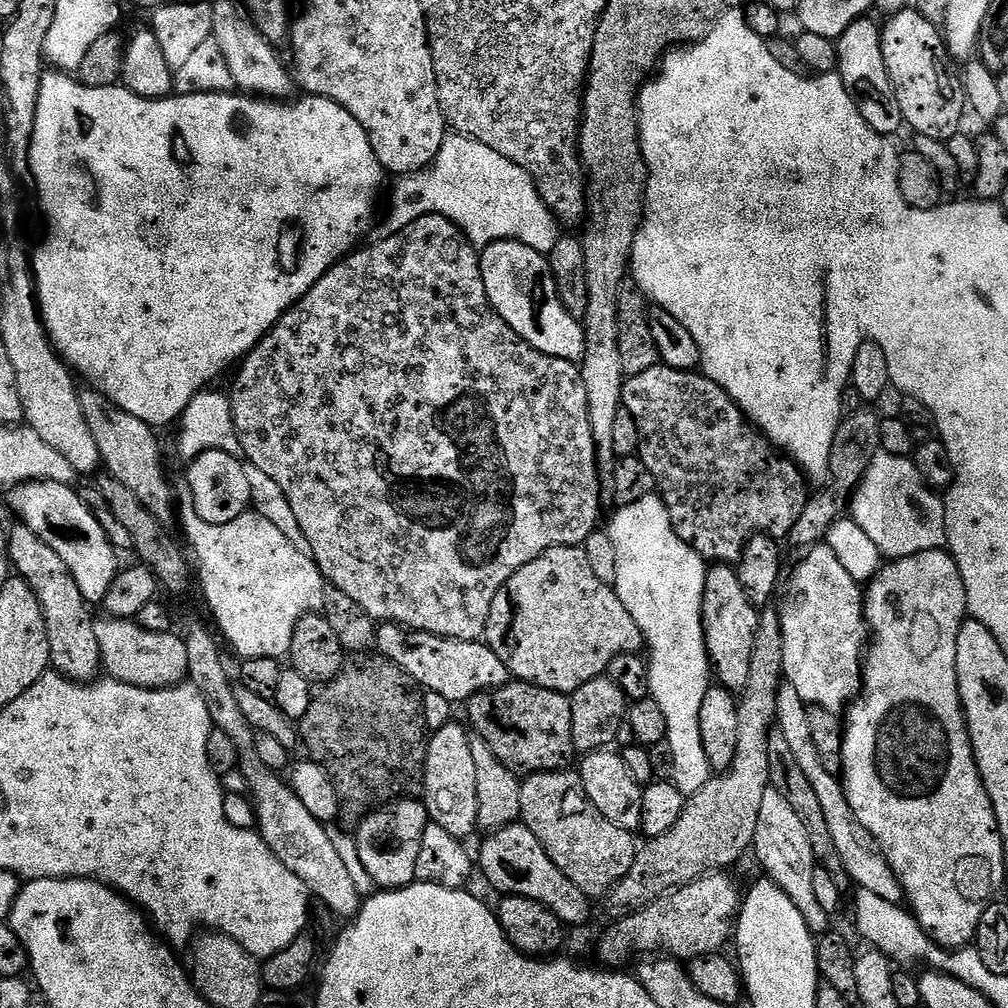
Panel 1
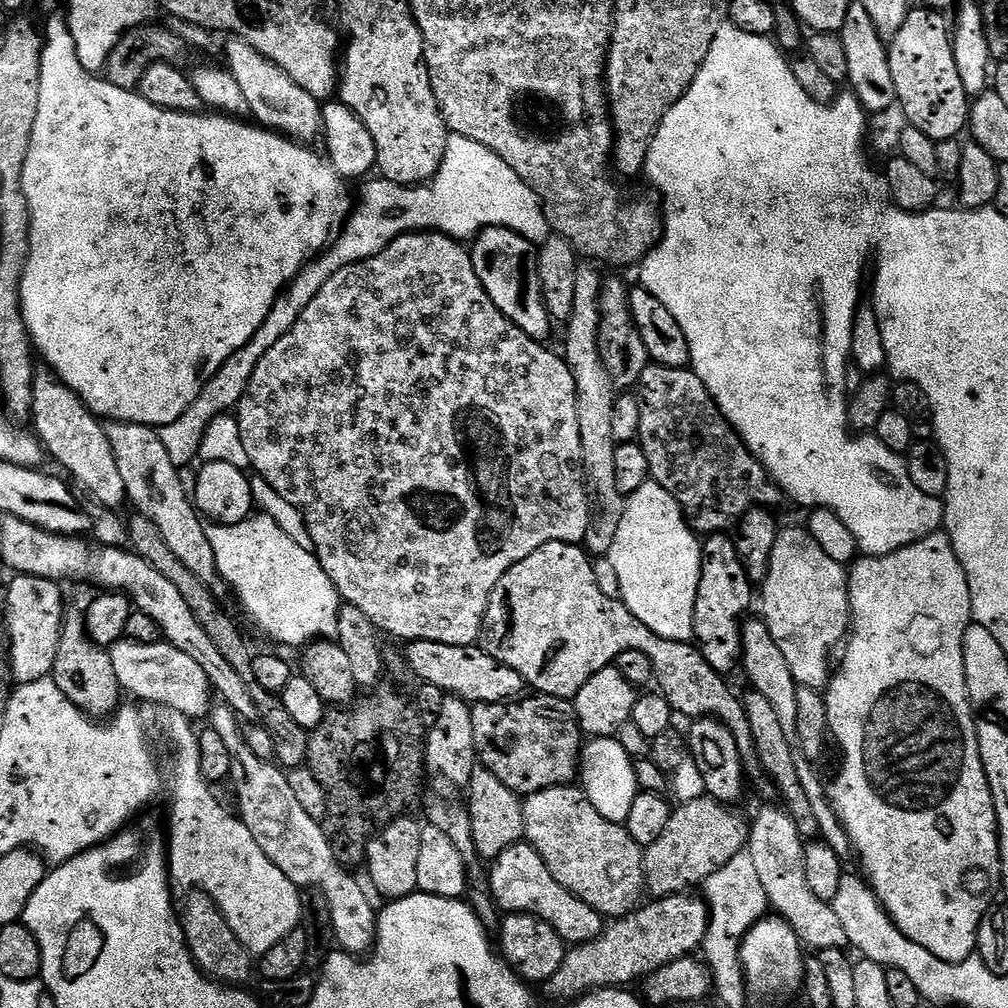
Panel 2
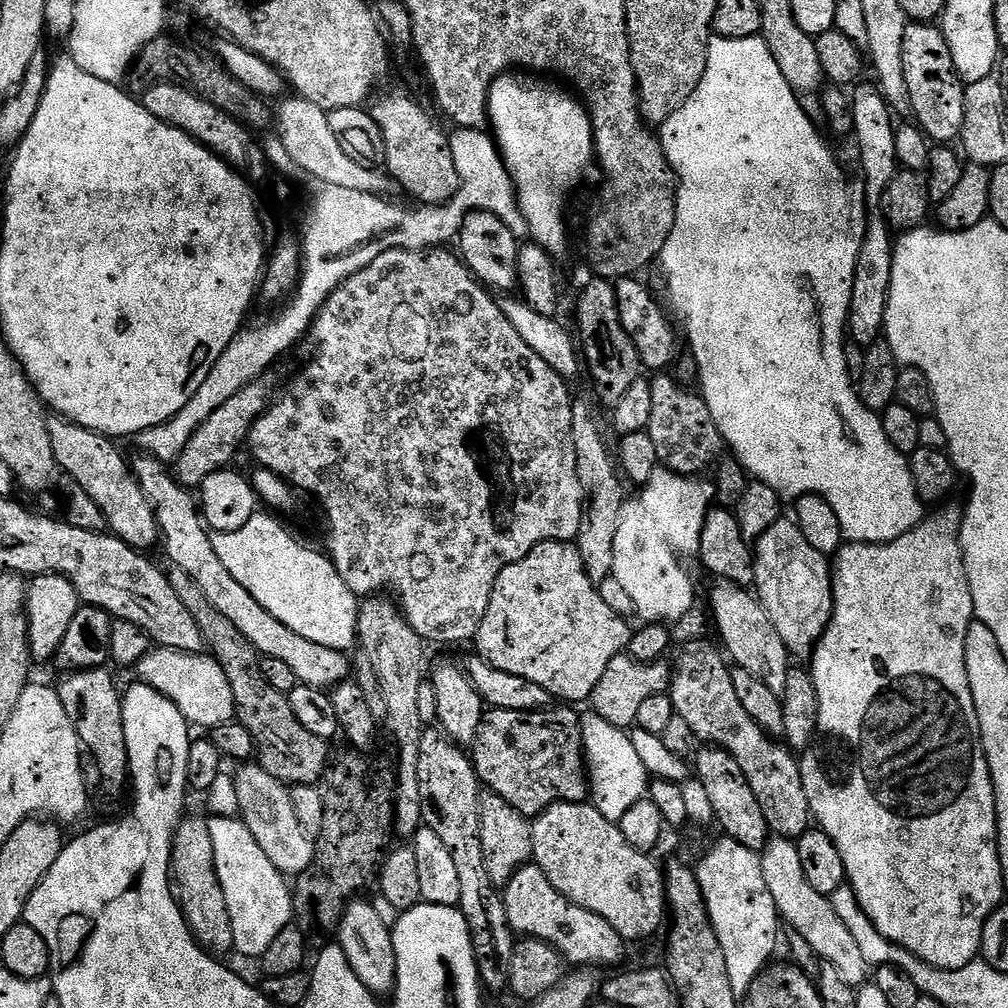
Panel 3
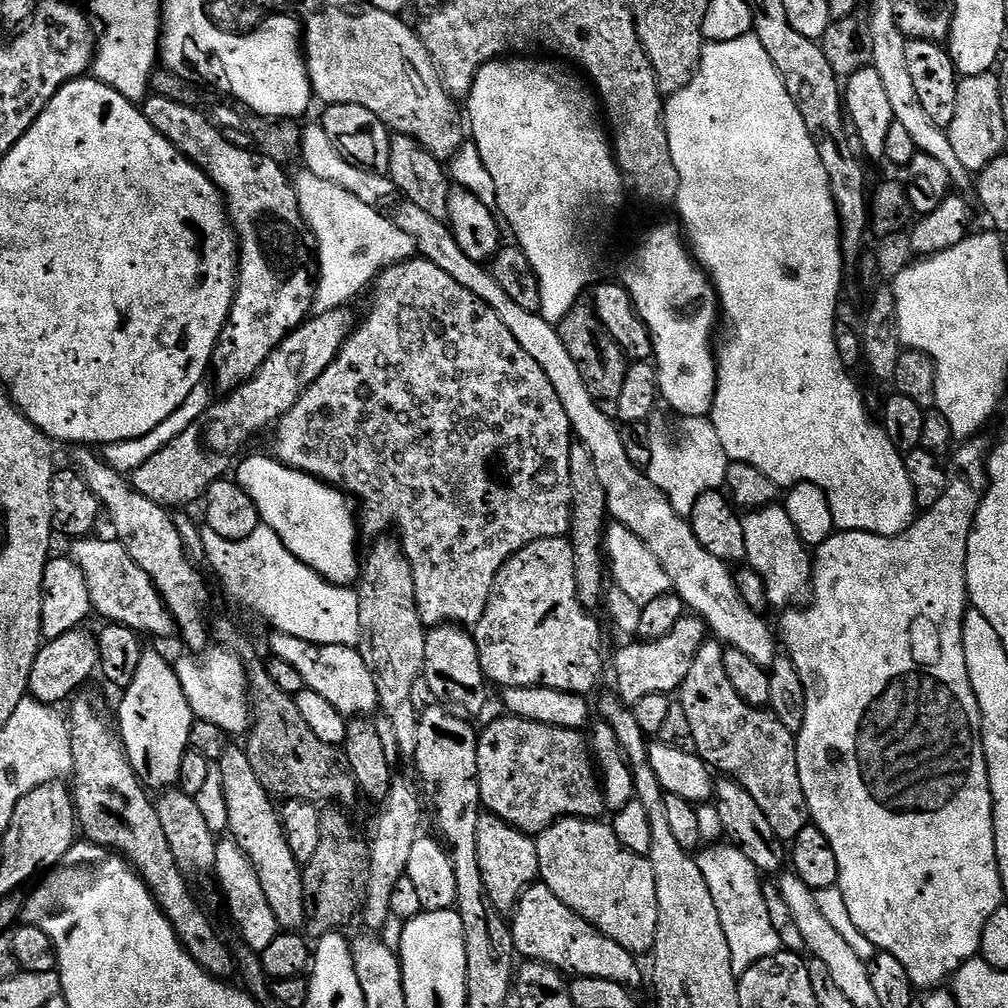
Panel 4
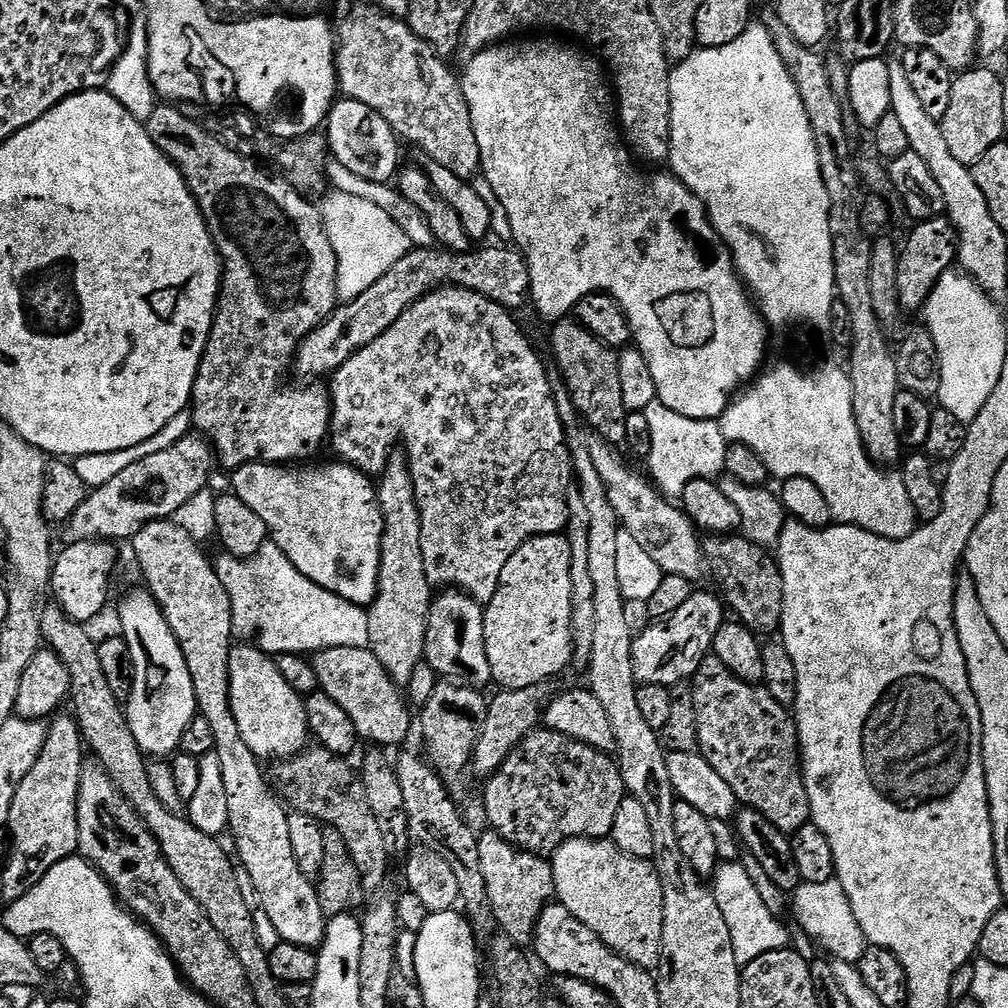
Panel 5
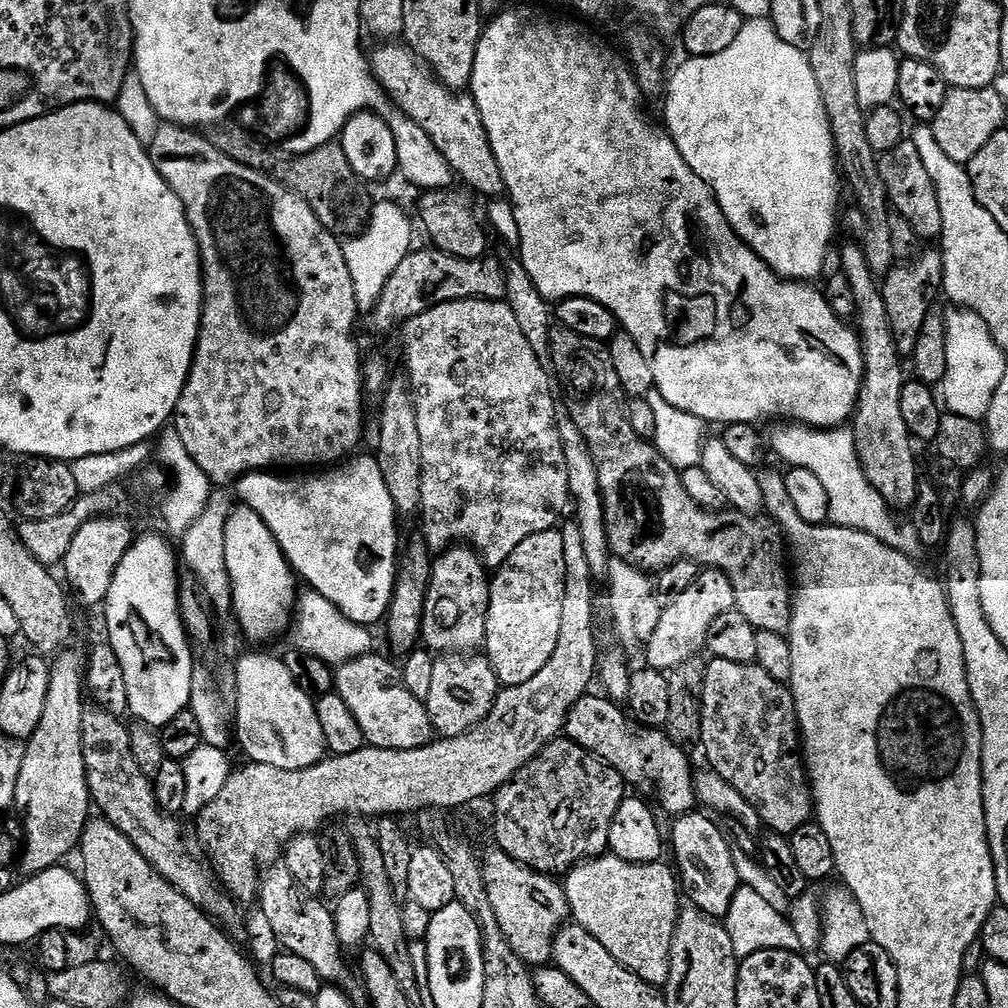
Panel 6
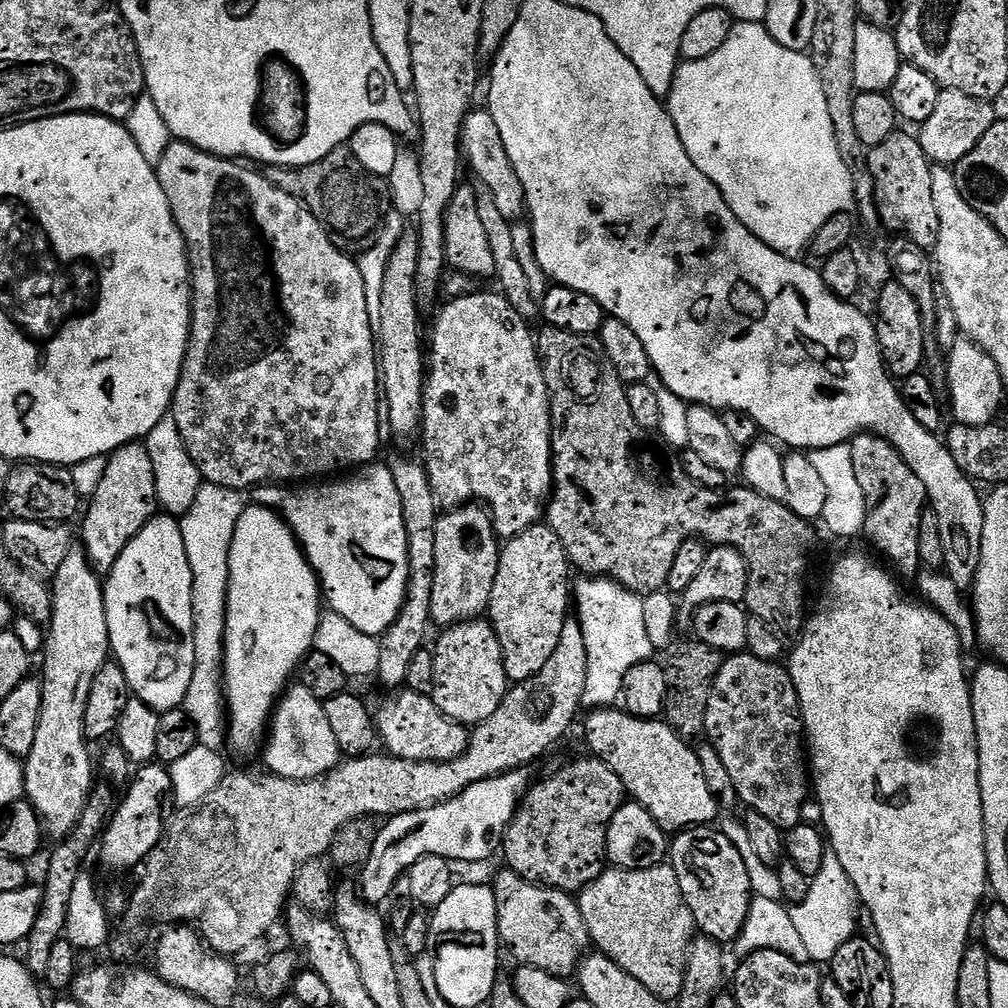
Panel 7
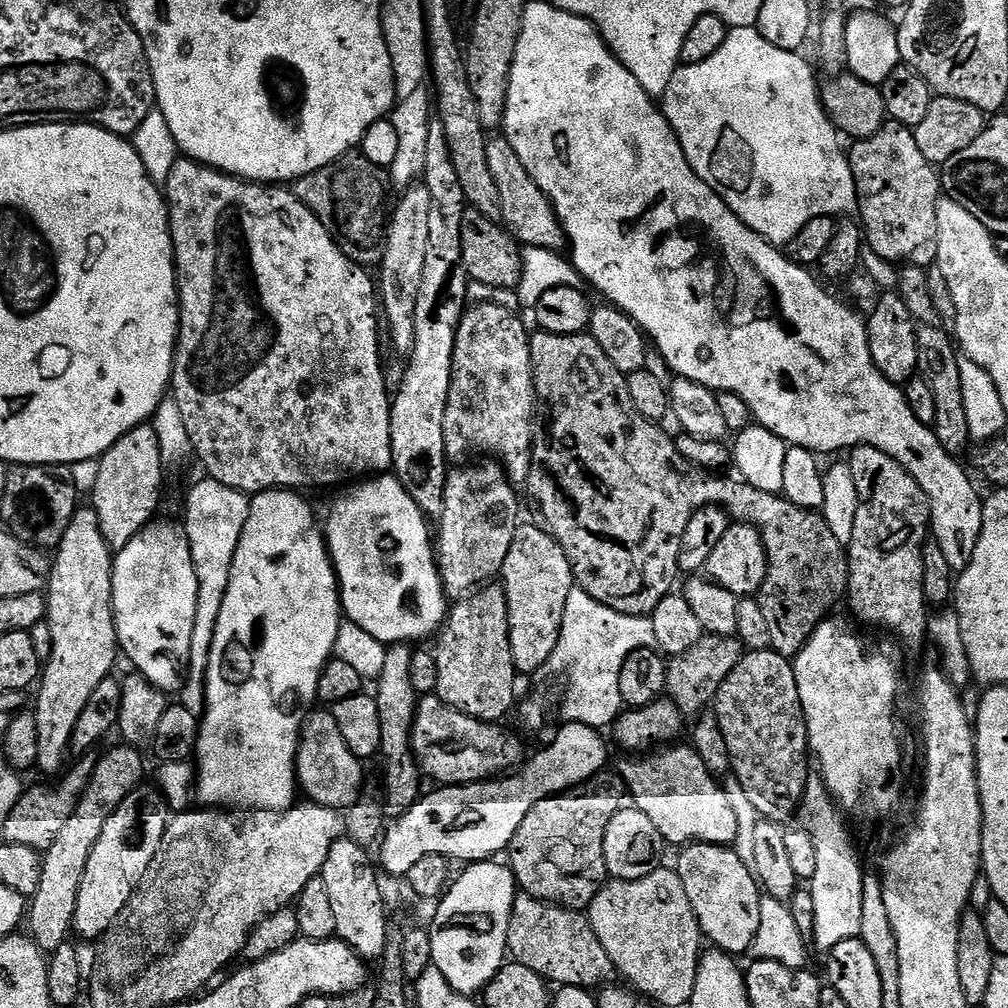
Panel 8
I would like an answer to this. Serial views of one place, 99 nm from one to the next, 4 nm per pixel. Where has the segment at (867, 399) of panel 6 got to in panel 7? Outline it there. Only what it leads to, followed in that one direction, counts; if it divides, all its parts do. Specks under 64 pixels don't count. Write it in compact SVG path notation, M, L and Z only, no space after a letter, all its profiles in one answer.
M861 434L855 436L850 443L854 458L854 475L858 478L858 486L862 486L866 502L862 536L889 560L887 563L901 577L915 577L921 567L918 526L922 522L922 514L926 511L928 491L922 486L918 474L914 474L910 466L906 466L898 450L894 450L894 446L890 446L890 442L886 442L882 437Z

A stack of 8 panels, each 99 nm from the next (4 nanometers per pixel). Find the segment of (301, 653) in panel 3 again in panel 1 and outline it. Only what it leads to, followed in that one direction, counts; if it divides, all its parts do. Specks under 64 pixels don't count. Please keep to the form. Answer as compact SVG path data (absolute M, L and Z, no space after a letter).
M95 390L80 392L82 414L86 414L86 426L98 442L98 454L107 475L113 476L122 486L130 486L142 506L150 510L161 522L168 522L172 516L172 488L168 485L168 476L164 473L164 464L160 461L160 440L157 429L151 424L126 414L126 410L116 408L100 392Z

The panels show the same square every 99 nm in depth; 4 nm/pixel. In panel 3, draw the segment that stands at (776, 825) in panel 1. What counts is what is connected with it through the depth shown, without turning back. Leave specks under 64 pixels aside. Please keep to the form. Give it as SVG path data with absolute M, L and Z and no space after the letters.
M769 839L760 860L762 875L771 897L774 898L779 919L802 934L814 950L814 954L823 963L834 966L834 970L842 974L847 984L863 985L869 979L870 965L866 962L866 958L862 958L862 950L859 949L858 942L850 934L850 930L842 923L842 918L834 914L831 899L818 894L818 890L810 887L810 881L806 879L806 873L802 871L802 861L798 859L796 841Z

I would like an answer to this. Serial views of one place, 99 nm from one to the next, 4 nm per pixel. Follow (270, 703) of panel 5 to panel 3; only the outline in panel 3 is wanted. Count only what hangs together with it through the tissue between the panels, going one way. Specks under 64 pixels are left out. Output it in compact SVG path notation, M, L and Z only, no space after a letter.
M153 647L139 660L134 672L139 679L158 690L188 719L189 725L211 730L230 722L236 715L234 694L230 694L230 682L222 674L222 666L211 655L194 652L176 652L172 648Z

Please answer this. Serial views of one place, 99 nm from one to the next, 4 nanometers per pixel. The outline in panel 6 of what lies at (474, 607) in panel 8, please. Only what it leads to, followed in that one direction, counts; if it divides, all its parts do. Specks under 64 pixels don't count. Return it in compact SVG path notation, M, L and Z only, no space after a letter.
M448 654L434 660L430 696L426 701L433 729L451 738L469 732L490 714L502 685L484 654Z

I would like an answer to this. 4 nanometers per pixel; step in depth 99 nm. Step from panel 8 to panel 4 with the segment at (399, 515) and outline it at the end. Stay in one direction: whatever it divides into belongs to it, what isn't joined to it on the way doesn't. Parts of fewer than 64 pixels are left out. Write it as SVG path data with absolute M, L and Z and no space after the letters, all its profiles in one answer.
M271 455L247 456L235 465L234 479L246 494L250 494L263 527L274 530L278 538L282 538L286 550L310 566L310 570L317 572L323 580L355 585L362 571L362 556L356 553L358 512L353 501L339 488L305 472L287 468Z

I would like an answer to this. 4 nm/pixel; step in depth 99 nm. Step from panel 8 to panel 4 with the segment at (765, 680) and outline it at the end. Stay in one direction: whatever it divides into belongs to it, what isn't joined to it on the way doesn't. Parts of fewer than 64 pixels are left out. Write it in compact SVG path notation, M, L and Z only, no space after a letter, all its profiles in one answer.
M705 639L704 645L694 658L694 666L690 666L688 679L682 682L678 690L678 703L682 710L686 710L686 719L690 722L694 751L709 768L723 774L727 779L737 780L750 794L750 798L758 802L762 814L766 814L770 826L774 826L774 834L778 834L782 841L791 842L798 838L798 834L802 834L802 830L810 822L806 794L802 790L802 778L798 778L797 733L786 730L786 726L778 722L772 711L747 704L738 694L738 690L730 686L730 678L726 678L724 650L725 645L719 640Z

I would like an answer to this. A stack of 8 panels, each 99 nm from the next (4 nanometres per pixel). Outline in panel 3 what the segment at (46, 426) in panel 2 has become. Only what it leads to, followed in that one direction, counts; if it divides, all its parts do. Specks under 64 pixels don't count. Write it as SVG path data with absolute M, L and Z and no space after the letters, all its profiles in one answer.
M53 415L48 421L50 430L50 447L54 450L57 469L64 476L72 476L94 502L98 502L98 510L106 514L111 535L125 540L129 546L137 550L148 550L152 543L161 539L160 527L156 521L156 511L152 503L142 494L142 486L132 472L131 463L115 448L109 437L103 436L89 428L78 426L63 416Z

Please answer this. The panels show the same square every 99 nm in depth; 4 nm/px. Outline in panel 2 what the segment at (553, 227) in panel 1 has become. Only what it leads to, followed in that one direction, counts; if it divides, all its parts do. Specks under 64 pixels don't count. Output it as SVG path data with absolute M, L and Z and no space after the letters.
M449 135L442 166L427 184L409 186L383 178L375 179L367 181L369 184L365 186L364 193L358 196L358 203L353 207L351 216L339 229L332 243L305 264L304 269L292 279L292 283L285 287L282 295L274 302L270 314L266 314L266 322L258 326L254 338L250 338L242 350L226 358L214 378L210 378L210 382L201 388L198 398L190 402L182 418L159 429L162 446L166 446L170 462L185 466L192 459L197 459L204 431L210 426L211 420L235 409L246 390L250 374L254 374L254 366L262 362L262 354L266 354L266 350L270 350L278 338L291 332L302 310L314 302L314 294L318 294L318 290L322 290L325 282L338 274L338 270L378 254L406 232L445 232L458 241L468 242L483 228L509 228L534 246L543 244L550 235L544 209L538 206L537 198L526 186L526 182L522 182L522 178L518 178L518 174L514 174L514 170L510 170L510 166L506 166L498 154L486 150L486 146L478 146L478 142L470 138Z

